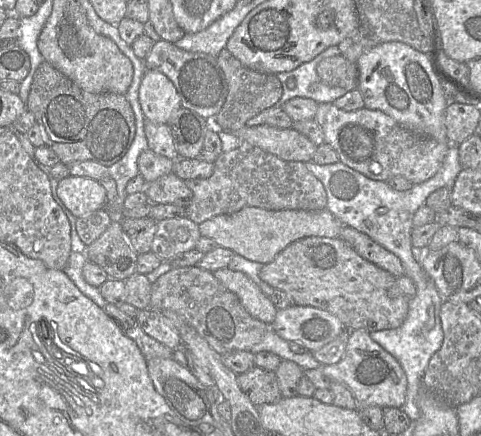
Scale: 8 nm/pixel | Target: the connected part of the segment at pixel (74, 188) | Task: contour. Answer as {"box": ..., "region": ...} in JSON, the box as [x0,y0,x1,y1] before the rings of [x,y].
{"box":[57,175,107,218],"region":[[[70,175],[60,180],[57,194],[76,218],[88,216],[107,204],[106,190],[101,181],[87,177]]]}

